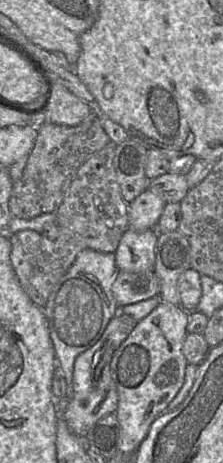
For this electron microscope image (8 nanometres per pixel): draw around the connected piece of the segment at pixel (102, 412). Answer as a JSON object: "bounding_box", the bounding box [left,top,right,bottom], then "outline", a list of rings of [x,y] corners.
{"bounding_box":[63,312,137,439],"outline":[[[118,312],[109,321],[100,339],[92,347],[76,357],[71,395],[63,416],[70,431],[78,437],[84,439],[88,431],[99,419],[116,412],[118,393],[111,375],[110,364],[115,351],[132,332],[137,322],[130,315]]]}

